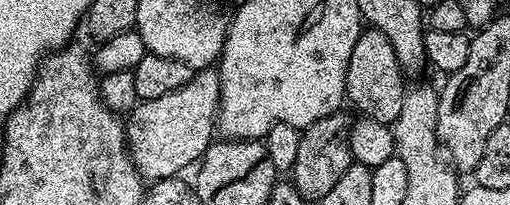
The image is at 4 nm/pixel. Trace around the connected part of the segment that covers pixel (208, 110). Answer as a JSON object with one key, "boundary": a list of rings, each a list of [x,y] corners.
{"boundary":[[[213,70],[194,71],[193,80],[187,82],[187,86],[179,86],[179,90],[171,90],[171,94],[163,94],[160,98],[140,101],[124,121],[129,157],[133,159],[137,173],[146,181],[156,182],[180,177],[184,168],[192,169],[204,156],[209,145],[214,143],[217,108],[220,105],[221,77]]]}

